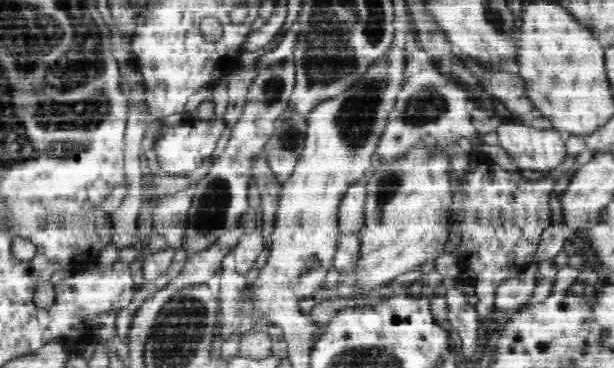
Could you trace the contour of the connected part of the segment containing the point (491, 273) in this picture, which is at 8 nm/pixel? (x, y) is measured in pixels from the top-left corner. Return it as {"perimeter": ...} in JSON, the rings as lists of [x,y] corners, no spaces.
{"perimeter":[[[574,157],[565,161],[556,170],[550,170],[540,181],[524,179],[520,173],[510,173],[500,165],[488,163],[488,169],[480,167],[468,171],[464,185],[466,197],[462,193],[462,199],[466,203],[458,201],[460,193],[457,191],[453,211],[458,215],[460,211],[466,209],[466,219],[464,219],[466,233],[462,233],[460,253],[462,255],[466,253],[466,265],[478,273],[476,313],[482,331],[488,327],[494,315],[494,293],[498,285],[510,277],[518,277],[526,269],[526,263],[532,261],[538,243],[542,239],[542,233],[545,233],[545,229],[552,223],[550,199],[554,185],[568,171],[572,163]]]}

